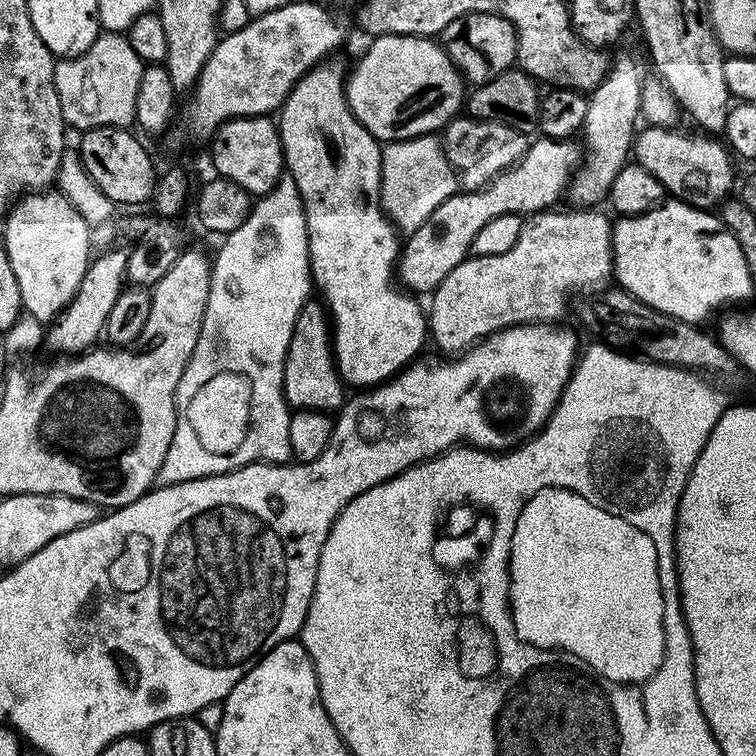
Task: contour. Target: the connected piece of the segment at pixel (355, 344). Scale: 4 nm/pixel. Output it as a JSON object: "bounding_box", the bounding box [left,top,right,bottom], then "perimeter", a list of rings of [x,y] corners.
{"bounding_box":[278,62,430,390],"perimeter":[[[321,62],[305,72],[304,77],[290,90],[278,109],[278,127],[284,167],[290,179],[296,183],[300,200],[304,203],[308,266],[312,283],[318,292],[320,288],[319,295],[330,317],[336,368],[345,385],[352,387],[353,384],[353,389],[367,390],[391,380],[413,363],[430,333],[425,309],[420,309],[416,301],[419,299],[394,283],[398,276],[402,240],[396,225],[380,206],[381,141],[371,136],[354,118],[344,93],[345,73],[340,73],[338,65],[328,63]]]}

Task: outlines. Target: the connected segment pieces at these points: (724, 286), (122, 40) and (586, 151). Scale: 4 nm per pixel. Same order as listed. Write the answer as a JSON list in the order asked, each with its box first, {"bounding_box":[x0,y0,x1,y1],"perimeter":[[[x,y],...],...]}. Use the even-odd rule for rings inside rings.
[{"bounding_box":[612,198,754,326],"perimeter":[[[668,198],[663,202],[651,208],[646,214],[638,214],[637,216],[619,217],[612,225],[612,265],[614,271],[614,280],[619,287],[625,292],[631,294],[634,298],[638,298],[642,302],[646,302],[646,306],[650,306],[654,310],[658,310],[662,314],[670,314],[674,318],[684,320],[688,324],[697,326],[703,325],[704,319],[711,312],[716,312],[719,308],[727,309],[729,306],[736,306],[739,300],[744,300],[752,292],[752,284],[754,278],[750,274],[750,270],[746,266],[746,258],[742,254],[742,246],[738,246],[738,238],[734,238],[734,234],[727,226],[724,225],[723,219],[715,211],[705,210],[703,208],[695,208],[684,203],[680,199]]]},{"bounding_box":[54,31,146,130],"perimeter":[[[101,31],[94,46],[77,56],[56,60],[54,86],[69,129],[87,130],[98,126],[127,128],[135,121],[138,86],[146,65],[134,54],[127,35]]]},{"bounding_box":[566,56,646,210],"perimeter":[[[624,56],[617,64],[615,61],[604,76],[604,81],[593,88],[588,96],[586,122],[582,129],[582,159],[566,193],[567,199],[572,199],[576,203],[573,205],[581,209],[588,210],[599,205],[596,203],[607,197],[618,170],[629,163],[633,140],[638,133],[636,120],[641,119],[640,103],[646,79],[645,61],[641,60],[636,56]]]}]

